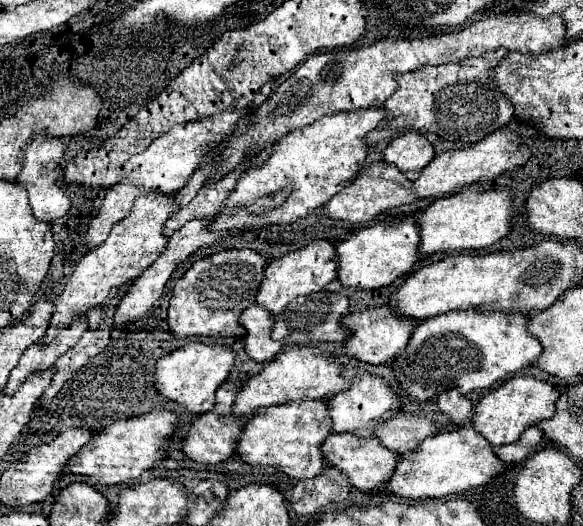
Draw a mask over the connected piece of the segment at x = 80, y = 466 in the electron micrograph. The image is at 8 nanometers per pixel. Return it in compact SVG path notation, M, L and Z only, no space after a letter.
M154 410L136 418L118 420L106 426L102 432L96 432L72 460L64 466L64 474L82 474L90 476L102 486L114 484L132 484L140 478L140 472L154 466L154 462L164 460L164 446L168 444L176 428L176 416L166 410Z

